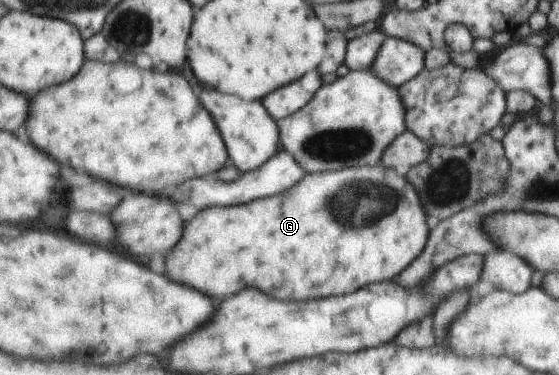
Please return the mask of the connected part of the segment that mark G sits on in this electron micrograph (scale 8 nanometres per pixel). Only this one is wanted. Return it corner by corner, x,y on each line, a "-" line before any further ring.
377,164
377,167
349,167
341,171
325,171
325,173
304,174
299,183
293,184
292,188
287,189
285,193
279,193
275,197
265,197
263,201
251,201
245,204
233,205
233,207
217,207
205,209
205,213
199,213
191,221
185,223
185,237
181,239
181,245
169,253
169,259
165,257
165,275
169,271
169,277
173,281
181,281
183,285
189,285
193,289
199,289
203,293
209,293
209,297
223,299
223,295
231,295
243,287
255,287
261,289
263,293
269,293
269,297
277,299
315,299
315,297
325,297
325,295
341,295
341,293
351,293
367,283
377,283
385,279
393,279
399,275
423,249
425,245
425,235
427,235
427,225
425,225
425,211
419,203
419,197
415,189
405,181
404,176
397,175
396,170
387,169
384,165

